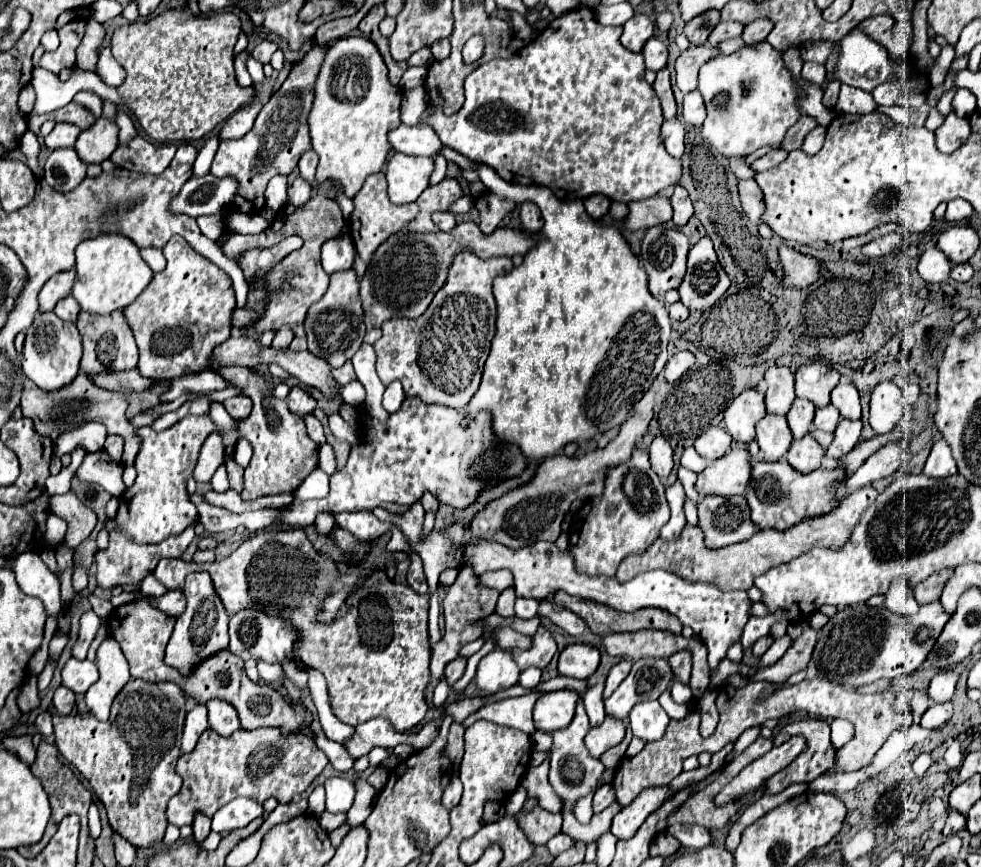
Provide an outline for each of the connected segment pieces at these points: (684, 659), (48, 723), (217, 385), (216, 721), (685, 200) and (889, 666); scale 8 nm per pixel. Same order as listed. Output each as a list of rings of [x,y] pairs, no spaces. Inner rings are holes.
[[[678,651],[668,659],[674,679],[688,685],[690,683],[690,673],[692,673],[692,657],[688,651]]]
[[[44,711],[44,713],[40,713],[38,717],[36,717],[36,729],[38,729],[38,733],[42,733],[42,735],[50,735],[52,733],[52,715],[48,713],[48,711]]]
[[[206,371],[204,375],[190,375],[190,377],[178,377],[172,381],[170,391],[160,397],[160,401],[172,401],[180,395],[196,395],[196,393],[212,393],[226,389],[230,385],[228,379],[224,379],[220,373]]]
[[[208,701],[208,721],[210,721],[210,729],[218,731],[220,735],[232,735],[234,731],[240,729],[240,721],[238,721],[238,713],[236,709],[226,703],[226,701]]]
[[[676,185],[674,187],[674,195],[672,195],[672,207],[674,207],[674,223],[680,227],[680,225],[686,225],[688,219],[694,215],[694,209],[692,209],[692,203],[690,203],[690,197],[688,197],[688,191],[682,187],[682,185]]]
[[[938,601],[922,605],[920,611],[912,617],[892,613],[884,607],[868,607],[866,603],[852,605],[844,611],[838,611],[818,631],[818,643],[812,659],[826,679],[852,689],[884,677],[902,677],[924,663],[946,621],[948,615]]]

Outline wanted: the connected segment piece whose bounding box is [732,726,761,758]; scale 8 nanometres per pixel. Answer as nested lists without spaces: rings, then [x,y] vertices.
[[[760,726],[752,727],[744,731],[735,741],[733,747],[733,757],[740,755],[750,744],[752,744],[760,735]]]

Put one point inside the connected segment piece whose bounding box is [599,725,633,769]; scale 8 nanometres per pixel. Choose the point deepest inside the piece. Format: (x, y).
(610, 759)

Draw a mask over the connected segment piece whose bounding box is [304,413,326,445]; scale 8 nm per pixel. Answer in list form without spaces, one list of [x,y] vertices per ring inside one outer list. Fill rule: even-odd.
[[[310,413],[310,415],[304,415],[304,423],[308,427],[308,435],[318,443],[322,445],[326,439],[324,439],[324,431],[322,431],[322,423]]]

